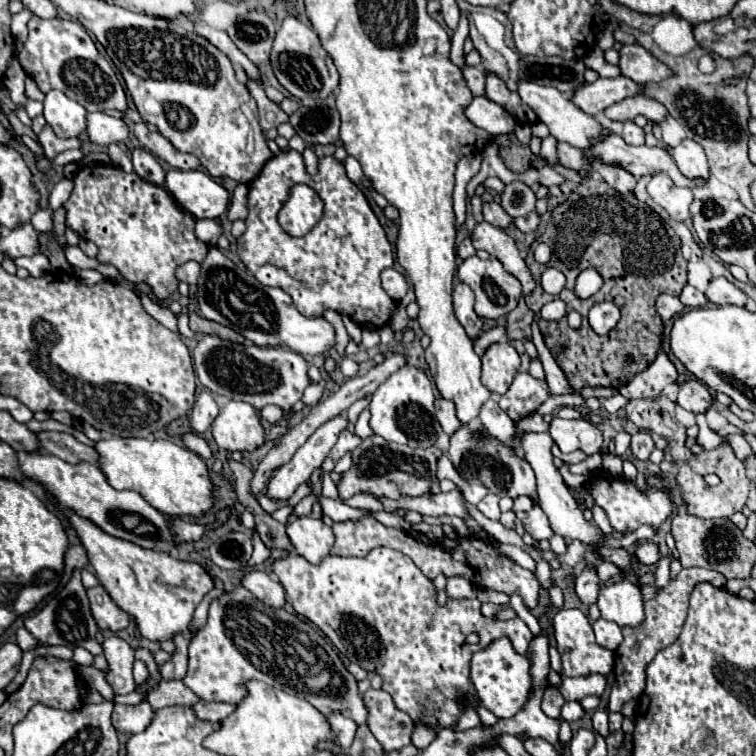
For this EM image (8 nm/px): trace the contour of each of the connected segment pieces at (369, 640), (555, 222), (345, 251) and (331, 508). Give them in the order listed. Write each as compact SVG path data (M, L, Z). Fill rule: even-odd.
M375 548L363 558L353 556L327 556L321 564L311 564L303 556L293 554L287 558L279 558L273 562L273 572L283 584L287 592L287 602L293 604L295 612L305 616L317 628L333 630L325 634L335 648L355 664L361 664L367 672L375 672L383 678L383 690L391 694L395 706L411 716L415 724L425 724L439 732L441 728L451 728L457 724L457 716L465 712L465 708L481 706L477 694L473 692L473 682L469 680L469 660L477 648L485 648L493 640L507 636L515 648L515 652L525 654L529 640L533 638L531 630L521 618L499 620L497 616L483 616L481 602L477 598L449 598L447 604L437 604L437 590L433 580L429 580L409 556L397 552L393 548ZM475 632L479 634L477 644L467 644L467 636Z
M589 176L585 180L581 180L579 184L575 184L571 196L561 202L553 212L551 212L551 220L547 230L535 240L537 242L547 242L553 250L553 256L549 260L549 264L545 266L555 266L559 268L565 276L567 276L567 286L561 292L559 298L563 298L567 302L567 310L577 310L583 316L583 326L581 330L571 330L567 326L567 320L561 318L559 322L547 322L547 320L539 320L541 326L541 334L545 336L545 344L547 348L553 352L557 364L561 366L561 370L565 372L569 384L577 390L585 388L585 386L611 386L611 388L621 388L625 386L635 374L643 372L657 356L659 348L661 348L661 334L663 334L663 322L655 312L655 298L663 292L679 296L683 286L687 284L687 262L681 256L681 244L679 244L679 236L675 234L675 230L661 220L661 216L657 212L653 212L647 204L641 204L635 194L621 194L615 188L611 188L607 182ZM585 266L595 266L601 276L605 276L605 286L589 300L579 300L573 294L573 284L577 274L585 268ZM603 300L613 300L619 308L621 308L621 320L617 324L617 328L613 332L609 332L609 336L593 336L591 334L591 326L587 324L587 310Z
M281 152L265 162L259 176L249 184L247 198L247 230L237 238L237 254L261 284L285 290L305 316L323 316L323 310L331 308L349 314L359 326L387 324L395 302L381 288L379 274L393 266L393 248L367 198L347 178L341 162L333 156L319 158L319 172L309 176L299 152ZM295 184L311 186L325 204L323 218L301 238L289 236L277 224L277 212L289 200L289 188Z
M323 494L317 496L317 502L321 504L321 510L325 516L329 516L333 522L345 522L345 520L361 520L361 516L371 516L369 510L353 508L345 504L341 498L325 498Z

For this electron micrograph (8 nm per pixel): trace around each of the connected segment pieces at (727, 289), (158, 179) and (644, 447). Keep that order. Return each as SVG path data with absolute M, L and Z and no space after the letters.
M713 278L705 290L705 296L709 302L713 304L733 304L733 306L745 306L747 296L745 292L741 292L733 282L729 282L727 278Z
M135 148L131 160L133 160L135 172L137 172L143 180L147 180L147 182L151 182L151 184L157 184L157 186L163 186L163 184L165 184L165 170L161 168L159 160L157 160L151 152L147 152L147 150L143 150L143 148Z
M645 430L633 434L633 438L631 438L631 450L633 450L635 458L647 460L647 458L651 456L651 452L655 450L653 434L651 434L651 432L645 432Z

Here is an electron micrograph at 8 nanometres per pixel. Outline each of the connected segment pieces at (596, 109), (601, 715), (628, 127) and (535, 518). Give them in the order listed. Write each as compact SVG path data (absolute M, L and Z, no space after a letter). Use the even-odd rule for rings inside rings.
M619 76L619 78L597 78L597 82L583 86L571 98L581 110L595 116L603 112L607 106L617 104L629 96L645 94L643 84L633 84L633 80Z
M595 710L593 716L591 716L591 720L593 720L593 728L595 728L601 736L607 736L607 734L609 734L609 730L607 730L607 712Z
M625 122L625 124L623 124L623 128L621 128L621 136L623 136L623 140L625 140L627 144L633 144L633 146L643 144L643 140L645 140L645 132L643 132L643 128L635 126L633 122Z
M535 506L535 508L529 510L529 512L521 512L521 514L519 514L519 520L521 520L525 532L531 534L537 542L547 540L547 538L553 536L553 530L551 530L551 526L549 526L549 522L547 522L547 516L541 512L539 506Z

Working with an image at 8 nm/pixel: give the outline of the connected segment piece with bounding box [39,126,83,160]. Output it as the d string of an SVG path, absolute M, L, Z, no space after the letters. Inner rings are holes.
M45 126L43 132L39 134L39 142L41 142L43 152L45 152L45 156L47 156L49 160L53 160L53 158L55 158L59 152L63 152L63 150L81 148L81 144L83 144L81 138L59 138L59 136L55 136L53 128L49 128L49 126Z

